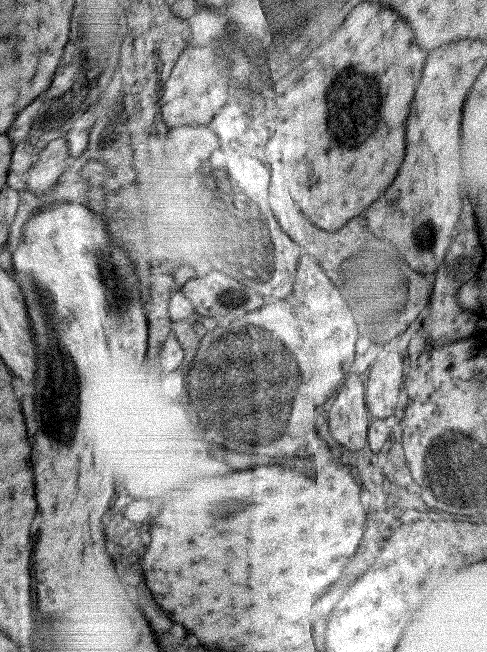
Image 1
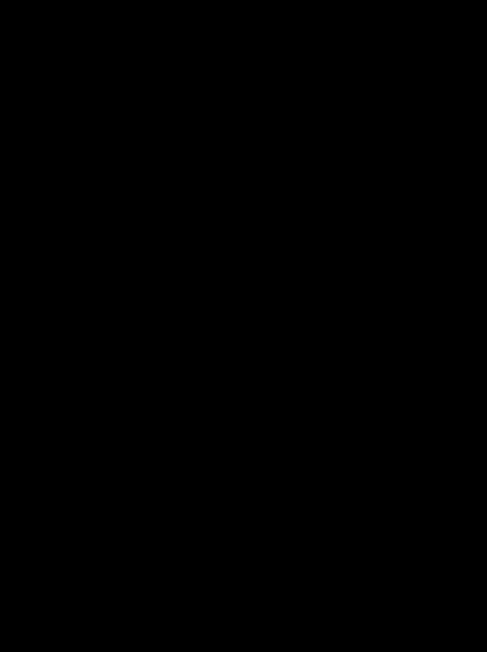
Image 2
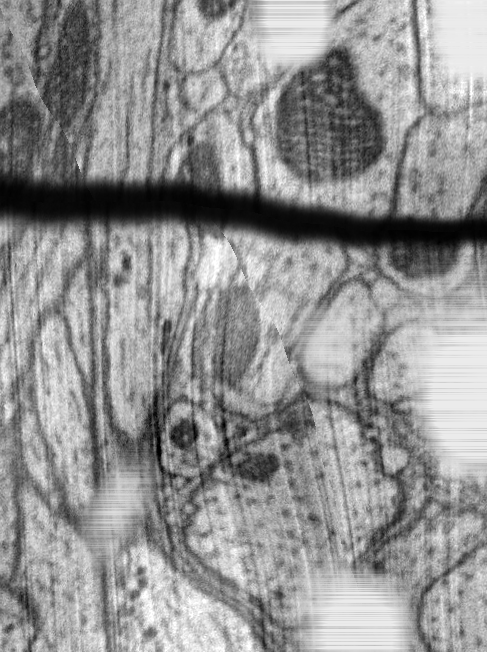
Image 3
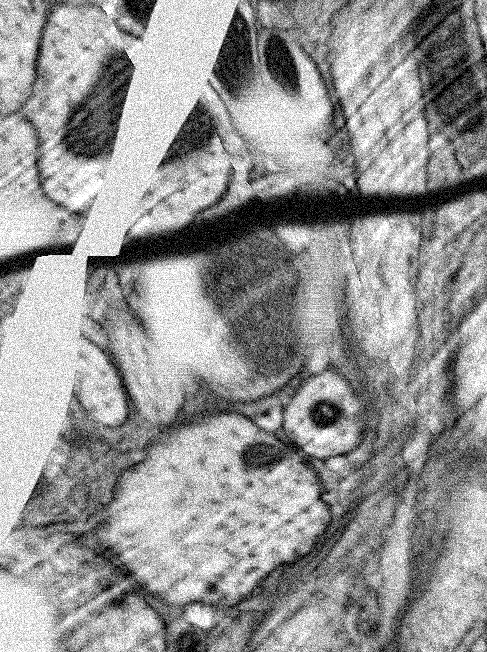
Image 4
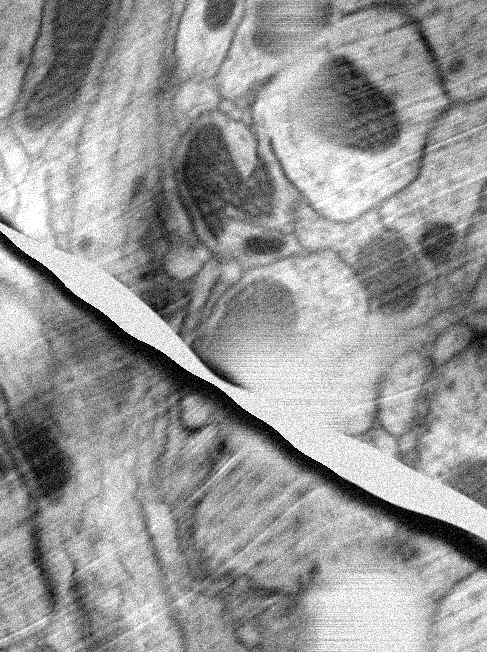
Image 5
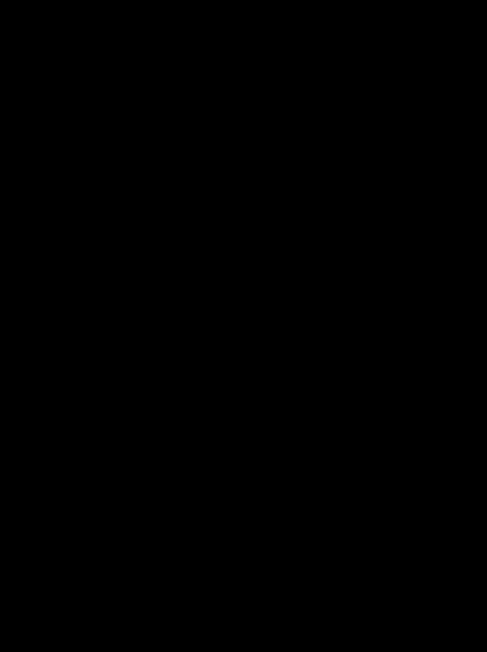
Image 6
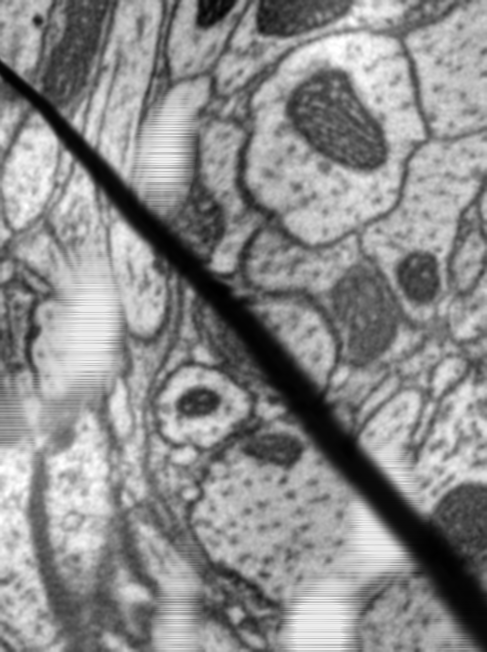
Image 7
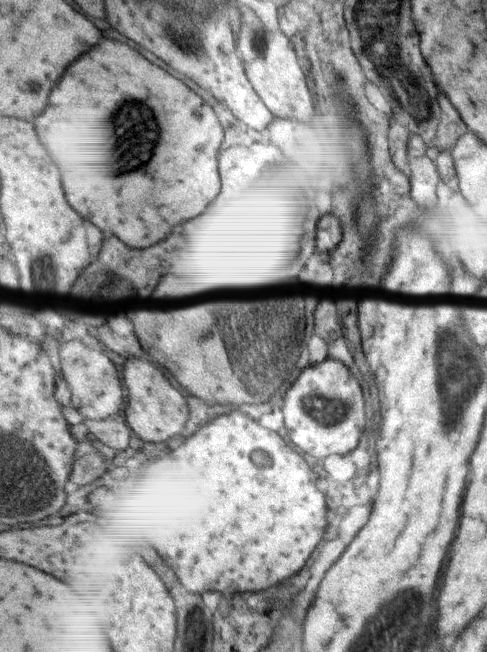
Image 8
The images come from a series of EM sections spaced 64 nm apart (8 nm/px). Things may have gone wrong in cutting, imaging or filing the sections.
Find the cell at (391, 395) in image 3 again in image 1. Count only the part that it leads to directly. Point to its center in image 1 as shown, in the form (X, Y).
(381, 396)

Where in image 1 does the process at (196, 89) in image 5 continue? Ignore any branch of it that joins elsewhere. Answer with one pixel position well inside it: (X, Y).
(187, 147)

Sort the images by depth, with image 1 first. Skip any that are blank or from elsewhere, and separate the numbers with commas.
1, 8, 5, 7, 4, 3

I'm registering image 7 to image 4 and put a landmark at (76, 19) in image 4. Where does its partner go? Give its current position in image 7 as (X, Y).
(379, 43)

